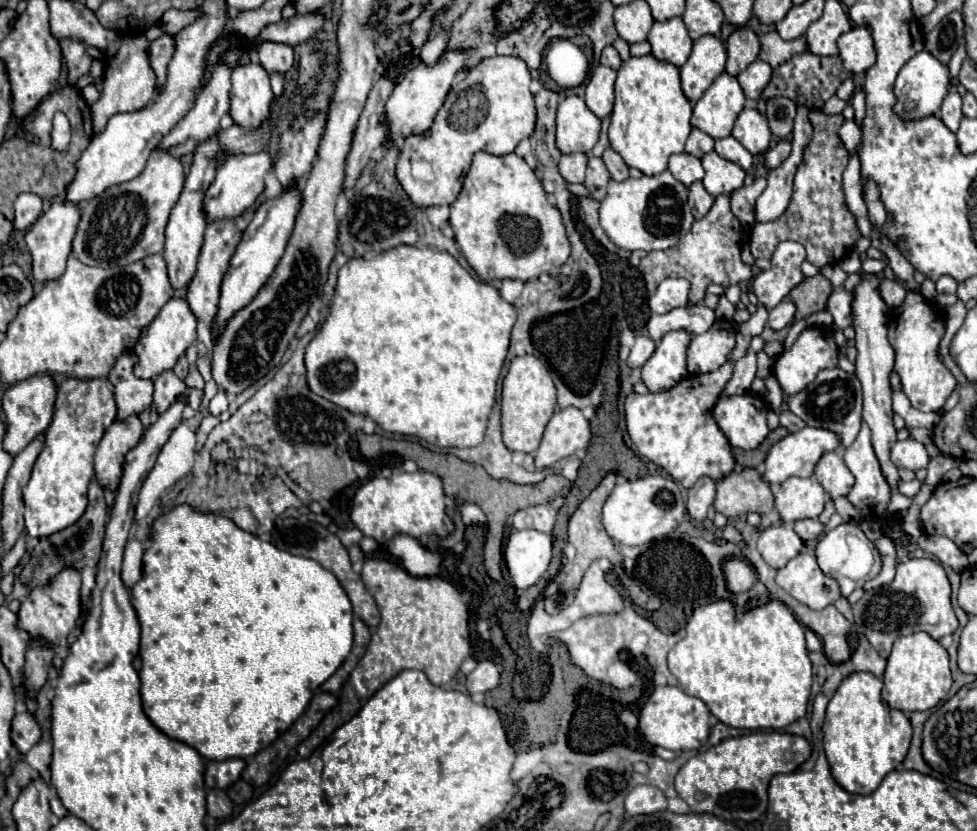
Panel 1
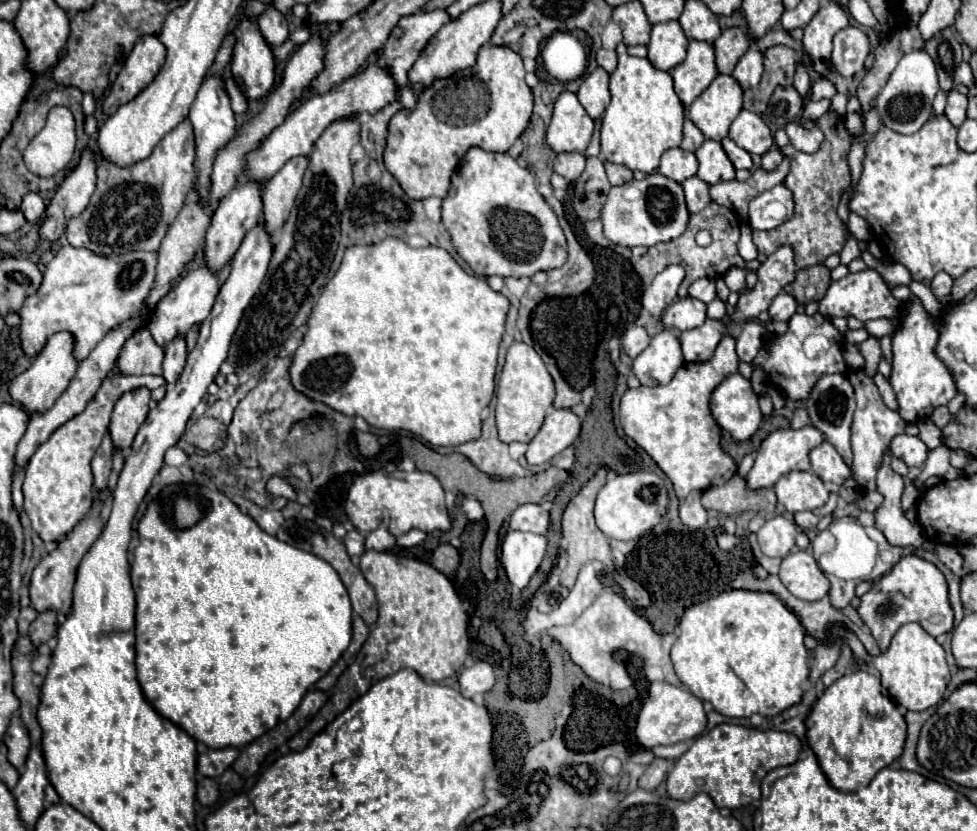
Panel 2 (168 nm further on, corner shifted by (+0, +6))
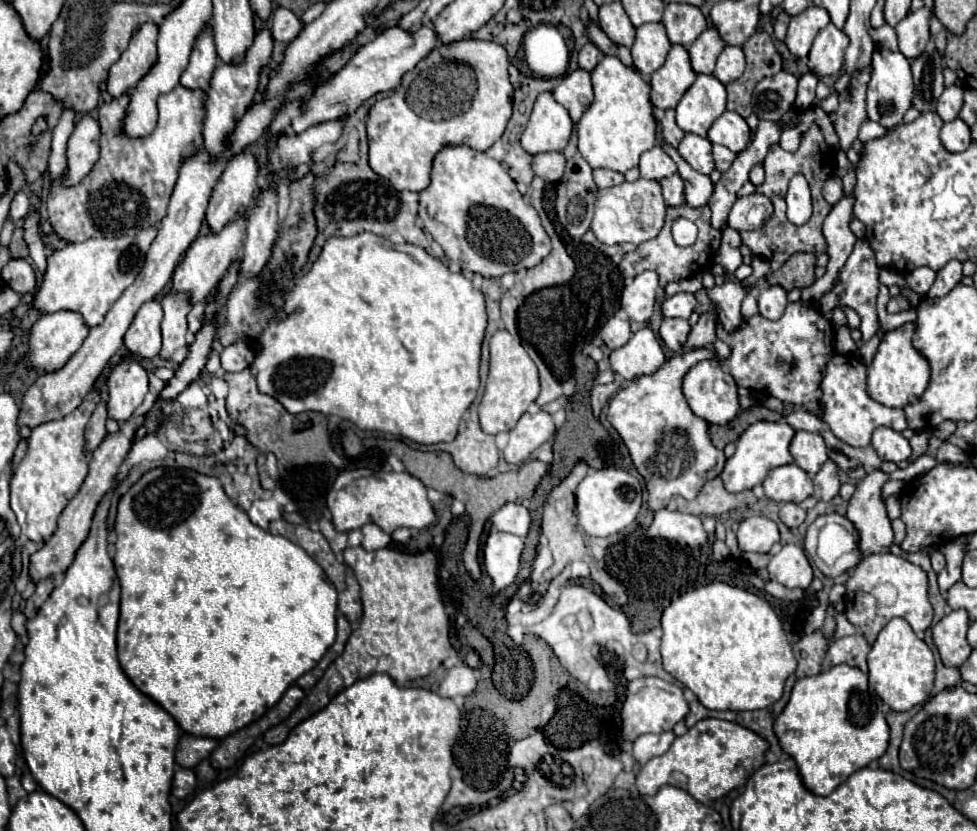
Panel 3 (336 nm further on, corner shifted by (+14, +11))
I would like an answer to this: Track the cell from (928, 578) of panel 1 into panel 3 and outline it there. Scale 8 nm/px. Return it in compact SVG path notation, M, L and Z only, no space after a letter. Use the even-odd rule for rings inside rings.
M878 552L866 556L852 572L850 572L850 588L846 594L846 618L854 624L860 626L862 636L866 638L868 644L876 642L878 632L892 620L892 618L904 618L914 632L924 632L932 624L934 610L930 606L930 600L926 598L926 572L920 566L914 566L902 556L894 556L892 552Z

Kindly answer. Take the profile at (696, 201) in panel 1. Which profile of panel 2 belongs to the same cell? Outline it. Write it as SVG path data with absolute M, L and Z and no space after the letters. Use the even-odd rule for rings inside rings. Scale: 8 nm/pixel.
M690 177L690 179L686 179L682 183L682 189L684 189L686 205L688 205L690 213L698 213L710 203L710 199L708 199L708 183L704 183L702 179Z

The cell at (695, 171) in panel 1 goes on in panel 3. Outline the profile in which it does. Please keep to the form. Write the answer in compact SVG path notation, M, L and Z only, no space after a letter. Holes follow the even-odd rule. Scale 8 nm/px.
M658 144L652 150L648 150L640 156L640 174L642 174L642 178L662 180L662 178L674 174L676 170L678 168L674 166L674 160Z

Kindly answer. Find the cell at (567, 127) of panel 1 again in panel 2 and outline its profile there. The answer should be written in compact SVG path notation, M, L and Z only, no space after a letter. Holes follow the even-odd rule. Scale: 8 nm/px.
M564 91L554 101L554 115L546 129L546 145L554 153L582 153L592 137L594 121L588 119L584 107L574 93Z

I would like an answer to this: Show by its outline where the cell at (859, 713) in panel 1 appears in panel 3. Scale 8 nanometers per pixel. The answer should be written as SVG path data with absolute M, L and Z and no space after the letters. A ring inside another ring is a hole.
M848 664L796 680L786 708L776 718L774 732L784 752L796 760L804 786L818 796L830 794L852 772L878 760L890 740L882 700L870 690L868 676Z

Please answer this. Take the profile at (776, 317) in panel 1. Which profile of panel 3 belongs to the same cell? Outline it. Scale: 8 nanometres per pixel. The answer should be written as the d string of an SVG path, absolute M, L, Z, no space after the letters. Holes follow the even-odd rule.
M768 286L758 298L760 314L768 320L778 320L784 314L786 304L786 290L782 286Z

